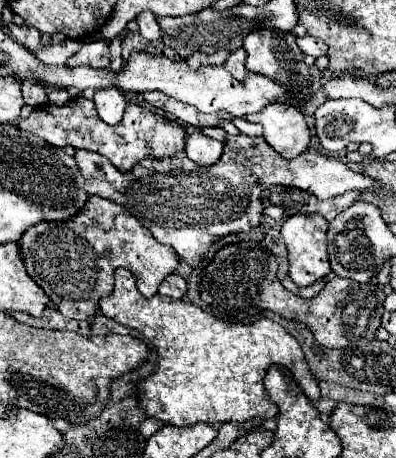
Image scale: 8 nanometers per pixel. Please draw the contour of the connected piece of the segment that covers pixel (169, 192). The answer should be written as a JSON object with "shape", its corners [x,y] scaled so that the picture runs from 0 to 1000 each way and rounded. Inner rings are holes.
{"shape":[[[573,297],[563,341],[513,367],[472,345],[467,332],[432,349],[356,349],[331,376],[301,376],[260,341],[220,328],[189,332],[194,362],[215,389],[225,428],[275,432],[321,454],[361,493],[386,507],[407,533],[442,541],[457,568],[492,585],[523,555],[538,528],[563,515],[629,507],[659,489],[664,445],[659,419],[684,402],[760,410],[795,424],[806,437],[831,437],[876,415],[957,415],[957,397],[922,380],[881,371],[861,349],[821,336],[765,332],[745,349],[705,341],[664,297]]]}

